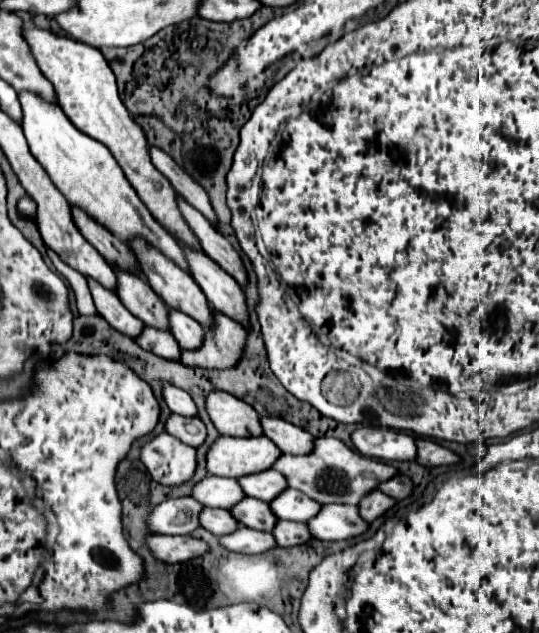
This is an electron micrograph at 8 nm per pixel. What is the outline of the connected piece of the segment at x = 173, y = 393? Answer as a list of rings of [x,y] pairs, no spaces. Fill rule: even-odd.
[[[163,384],[163,396],[173,414],[181,414],[181,416],[189,416],[189,418],[197,416],[197,406],[185,390],[181,390],[173,384]]]

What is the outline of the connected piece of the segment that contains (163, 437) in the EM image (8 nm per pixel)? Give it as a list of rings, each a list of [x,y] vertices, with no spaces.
[[[163,432],[141,448],[141,460],[155,482],[179,486],[193,478],[197,468],[197,450]]]

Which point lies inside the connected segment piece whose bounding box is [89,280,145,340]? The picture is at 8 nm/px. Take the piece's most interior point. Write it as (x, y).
(108, 304)

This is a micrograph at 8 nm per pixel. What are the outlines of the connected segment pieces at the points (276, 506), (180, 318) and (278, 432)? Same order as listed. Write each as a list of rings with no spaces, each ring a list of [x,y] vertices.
[[[293,488],[281,492],[269,506],[279,520],[293,522],[307,522],[309,518],[313,518],[313,514],[317,514],[317,510],[321,510],[319,502],[313,502],[309,496]]]
[[[169,310],[169,322],[175,340],[183,350],[195,350],[197,346],[201,346],[201,338],[205,338],[205,330],[191,316],[181,314],[179,310]]]
[[[261,418],[263,432],[285,454],[307,454],[313,448],[313,436],[281,418]]]

